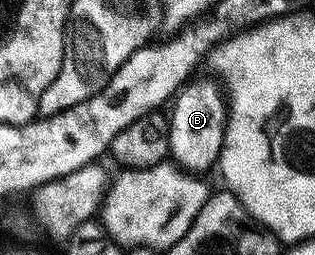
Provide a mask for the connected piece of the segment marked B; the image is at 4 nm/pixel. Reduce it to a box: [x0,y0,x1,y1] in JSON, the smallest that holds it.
[169,79,229,171]

